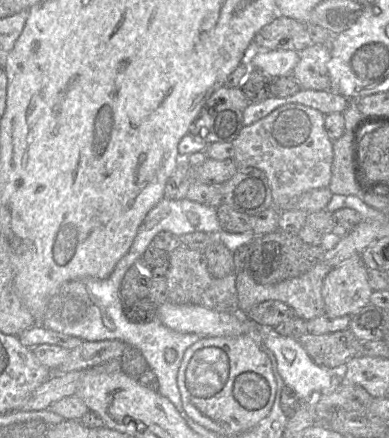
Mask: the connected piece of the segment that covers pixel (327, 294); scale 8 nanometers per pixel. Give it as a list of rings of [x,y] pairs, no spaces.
[[[352,256],[333,267],[323,281],[325,315],[352,316],[370,303],[372,292],[367,267],[360,256]]]

